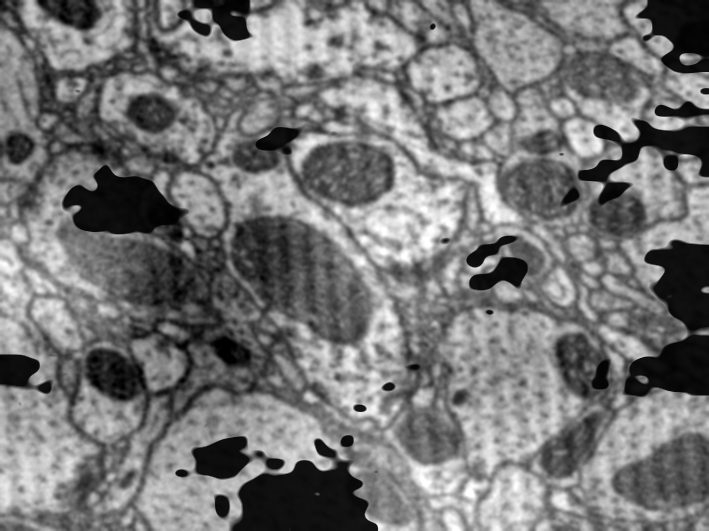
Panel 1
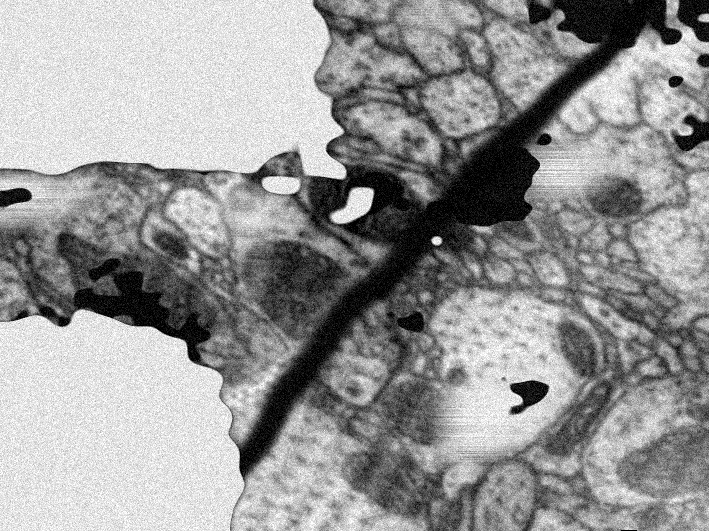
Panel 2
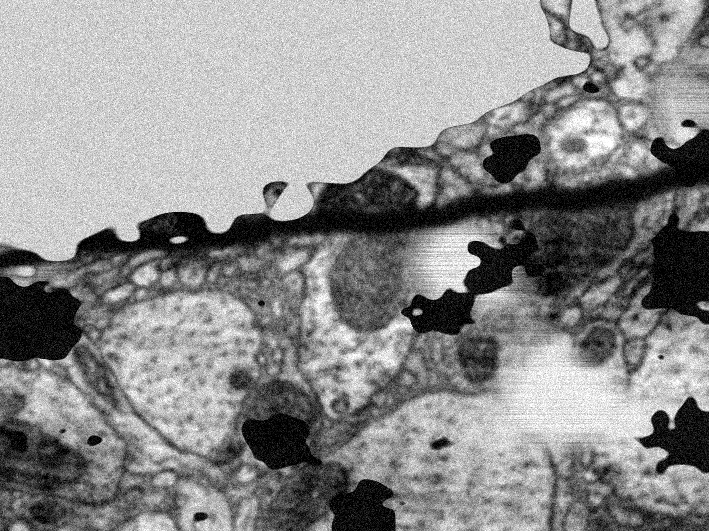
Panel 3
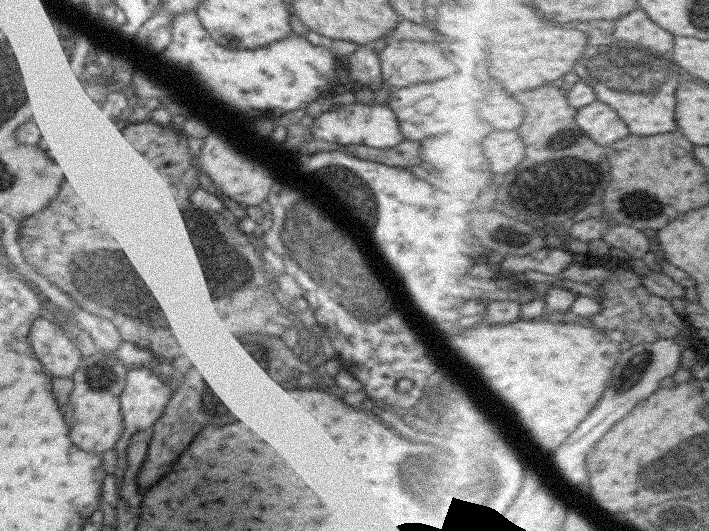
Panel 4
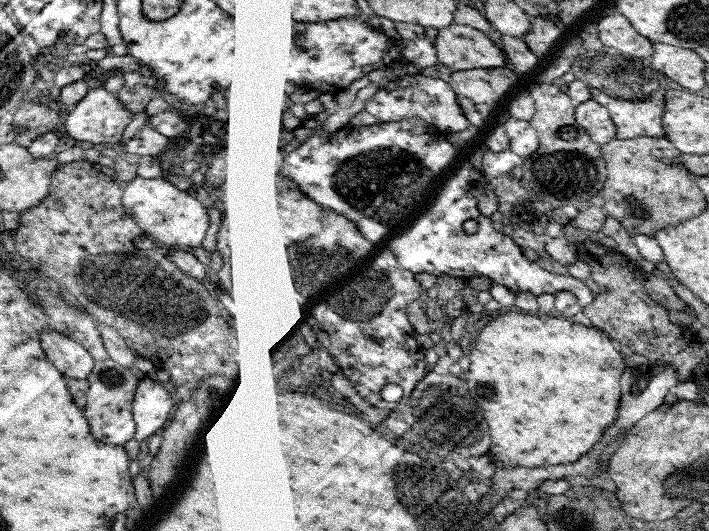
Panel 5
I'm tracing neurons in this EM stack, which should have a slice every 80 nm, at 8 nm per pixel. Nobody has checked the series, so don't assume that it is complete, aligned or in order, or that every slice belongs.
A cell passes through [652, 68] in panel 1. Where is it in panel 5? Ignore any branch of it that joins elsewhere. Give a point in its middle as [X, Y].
[614, 32]

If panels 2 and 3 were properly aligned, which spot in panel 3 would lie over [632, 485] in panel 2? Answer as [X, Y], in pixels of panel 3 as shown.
[75, 479]

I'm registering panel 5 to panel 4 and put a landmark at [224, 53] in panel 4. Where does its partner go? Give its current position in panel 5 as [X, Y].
[227, 24]

